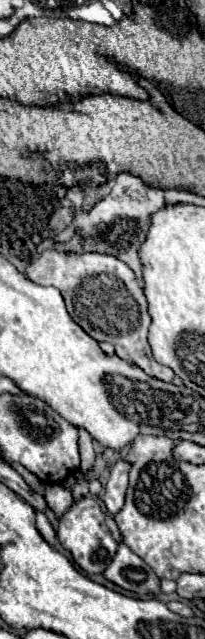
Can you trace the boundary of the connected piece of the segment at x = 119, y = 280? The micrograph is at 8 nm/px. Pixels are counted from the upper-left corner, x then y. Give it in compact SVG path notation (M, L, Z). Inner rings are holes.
M48 249L40 253L36 259L32 259L26 277L38 285L56 287L62 293L66 301L66 309L72 315L72 319L80 327L84 327L84 331L96 341L112 343L118 357L138 365L150 377L172 381L174 371L170 367L156 363L152 357L146 339L150 327L148 303L142 293L140 281L136 279L134 271L126 263L122 263L112 255L102 255L102 253L70 255L70 253L58 253L54 249Z

